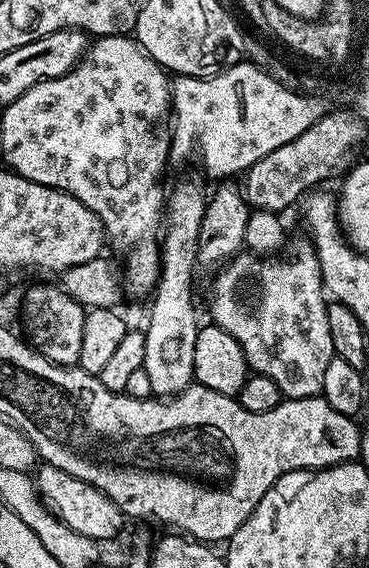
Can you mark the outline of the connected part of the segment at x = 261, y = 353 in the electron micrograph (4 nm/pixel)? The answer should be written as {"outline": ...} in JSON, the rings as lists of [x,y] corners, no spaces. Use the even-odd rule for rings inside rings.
{"outline":[[[306,237],[290,243],[282,256],[260,256],[240,252],[218,271],[211,286],[211,318],[216,326],[225,328],[247,357],[247,365],[254,373],[265,376],[281,388],[284,399],[314,398],[322,395],[325,367],[335,357],[333,340],[329,337],[328,299],[325,297],[323,277],[315,246]]]}

